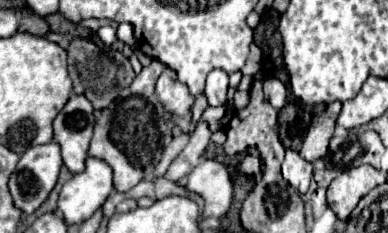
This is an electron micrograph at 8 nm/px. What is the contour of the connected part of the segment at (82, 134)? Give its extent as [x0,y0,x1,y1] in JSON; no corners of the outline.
[54,94,94,174]

